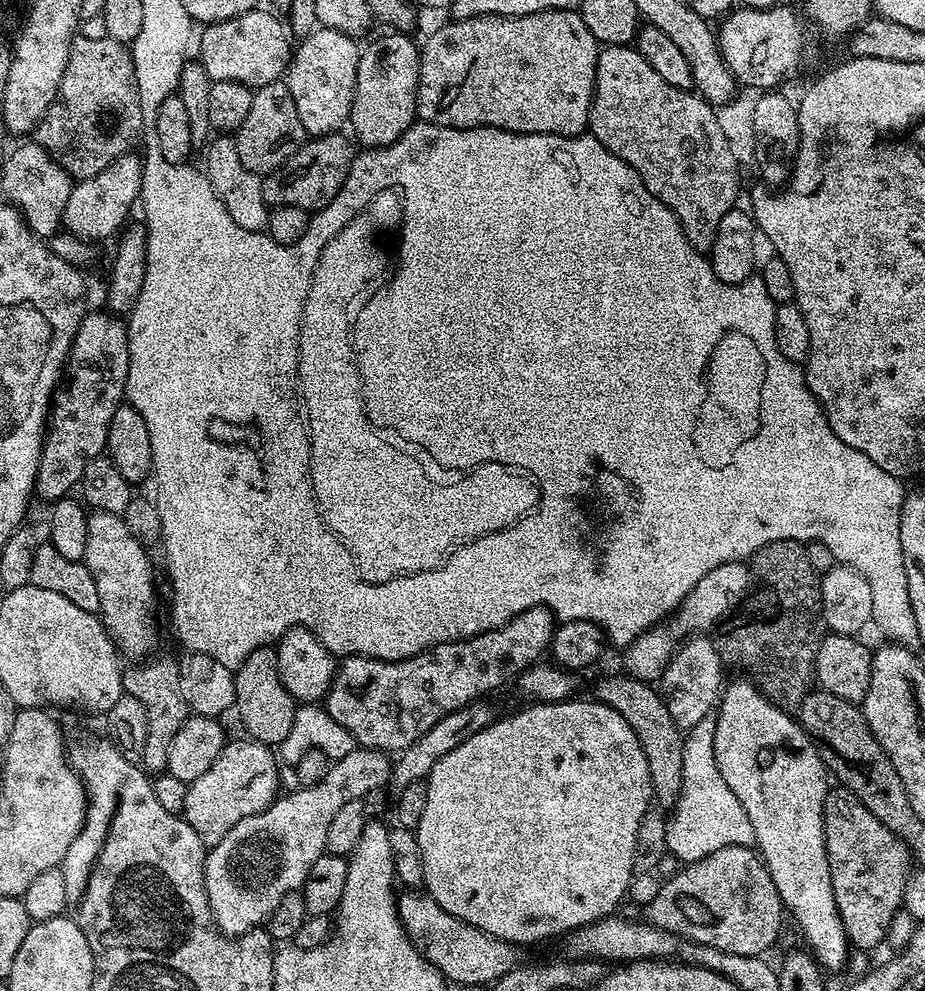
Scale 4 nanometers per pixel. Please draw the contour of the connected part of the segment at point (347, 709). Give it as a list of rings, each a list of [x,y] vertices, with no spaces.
[[[539,604],[534,606],[530,610],[522,610],[507,624],[498,626],[494,630],[489,632],[483,632],[477,636],[472,636],[469,640],[451,640],[449,644],[439,644],[433,648],[427,648],[425,652],[420,652],[417,656],[411,656],[409,660],[375,660],[369,656],[345,656],[339,661],[336,669],[336,675],[332,678],[332,684],[328,687],[328,694],[326,697],[326,707],[330,718],[334,718],[342,726],[346,726],[346,730],[353,735],[357,745],[361,748],[378,748],[385,754],[399,754],[404,751],[405,748],[411,746],[415,740],[422,738],[422,734],[426,734],[426,730],[430,730],[430,726],[434,726],[434,722],[438,722],[446,714],[450,714],[454,710],[459,708],[465,708],[467,704],[472,703],[473,700],[479,700],[487,697],[488,691],[491,688],[500,688],[504,683],[511,681],[513,678],[520,675],[524,669],[528,668],[532,664],[537,663],[541,659],[540,656],[549,651],[552,643],[552,633],[554,631],[554,617],[549,608]]]

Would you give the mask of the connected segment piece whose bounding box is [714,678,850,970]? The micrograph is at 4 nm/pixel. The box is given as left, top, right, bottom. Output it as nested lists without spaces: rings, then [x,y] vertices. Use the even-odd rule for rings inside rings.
[[[739,679],[733,684],[731,681],[723,689],[718,701],[718,711],[714,716],[714,758],[718,762],[718,770],[722,770],[726,786],[734,790],[738,802],[742,802],[742,810],[746,810],[746,818],[750,818],[750,826],[754,826],[754,844],[758,855],[768,868],[780,901],[791,917],[793,914],[796,918],[808,942],[807,951],[815,957],[821,969],[840,968],[848,960],[850,941],[838,914],[838,902],[834,898],[830,882],[830,862],[824,837],[824,799],[830,784],[829,781],[824,781],[824,759],[811,738],[800,727],[795,715],[773,704],[751,680]]]

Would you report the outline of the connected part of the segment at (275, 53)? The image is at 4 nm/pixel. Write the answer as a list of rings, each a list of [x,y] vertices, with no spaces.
[[[254,7],[246,14],[238,14],[238,18],[214,22],[203,29],[198,61],[211,81],[242,82],[255,90],[273,84],[287,73],[294,51],[293,45],[288,45],[289,29],[281,17],[280,20],[276,17],[279,15],[275,11],[263,12],[262,8]]]

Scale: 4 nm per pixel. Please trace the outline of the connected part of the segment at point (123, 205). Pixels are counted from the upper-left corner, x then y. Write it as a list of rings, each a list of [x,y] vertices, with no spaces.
[[[125,153],[91,179],[77,181],[66,202],[63,227],[90,242],[101,242],[112,234],[114,236],[125,225],[132,204],[139,201],[142,164],[139,155]]]

